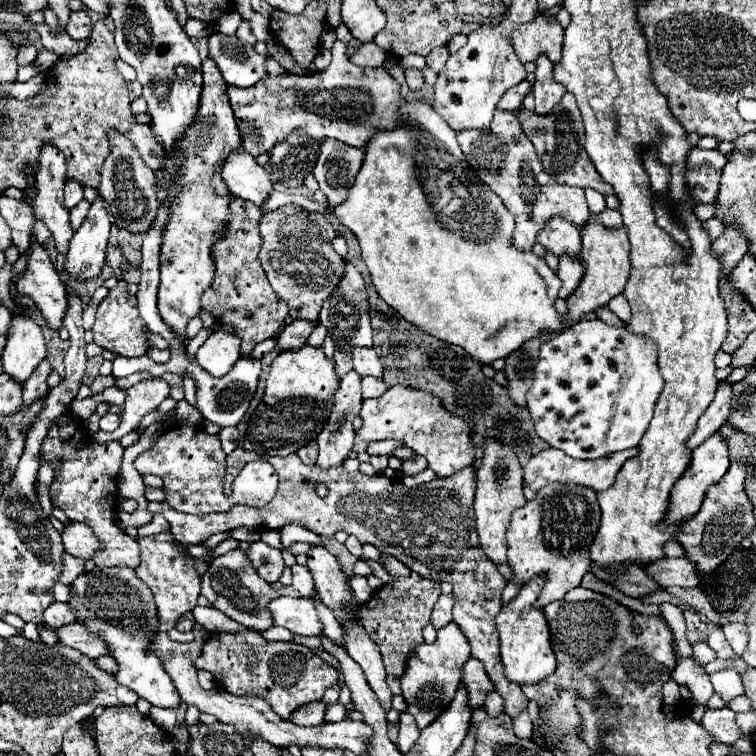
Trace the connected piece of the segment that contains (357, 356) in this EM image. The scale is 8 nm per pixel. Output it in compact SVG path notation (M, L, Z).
M364 347L352 349L352 357L354 357L354 371L358 375L382 377L382 365L380 365L380 359L372 347L370 349L364 349Z

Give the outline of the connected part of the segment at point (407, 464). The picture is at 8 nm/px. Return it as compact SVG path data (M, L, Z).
M414 455L408 461L402 461L402 473L406 473L406 475L416 475L416 473L420 473L424 469L426 469L426 461L420 455Z

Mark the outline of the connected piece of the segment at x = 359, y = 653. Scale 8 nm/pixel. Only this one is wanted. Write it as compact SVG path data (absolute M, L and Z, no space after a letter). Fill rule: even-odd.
M348 621L348 625L344 627L344 639L346 639L346 651L352 655L354 661L358 661L380 705L388 711L392 691L386 685L386 671L384 671L384 663L382 663L378 647L366 635L360 621Z

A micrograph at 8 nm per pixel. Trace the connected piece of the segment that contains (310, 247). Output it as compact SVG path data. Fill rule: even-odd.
M284 205L264 213L260 233L264 239L260 251L262 267L276 295L288 303L290 317L318 321L322 303L332 295L344 273L344 259L332 249L332 239L336 237L332 225L318 213L310 213L298 205ZM328 281L330 287L324 287Z

